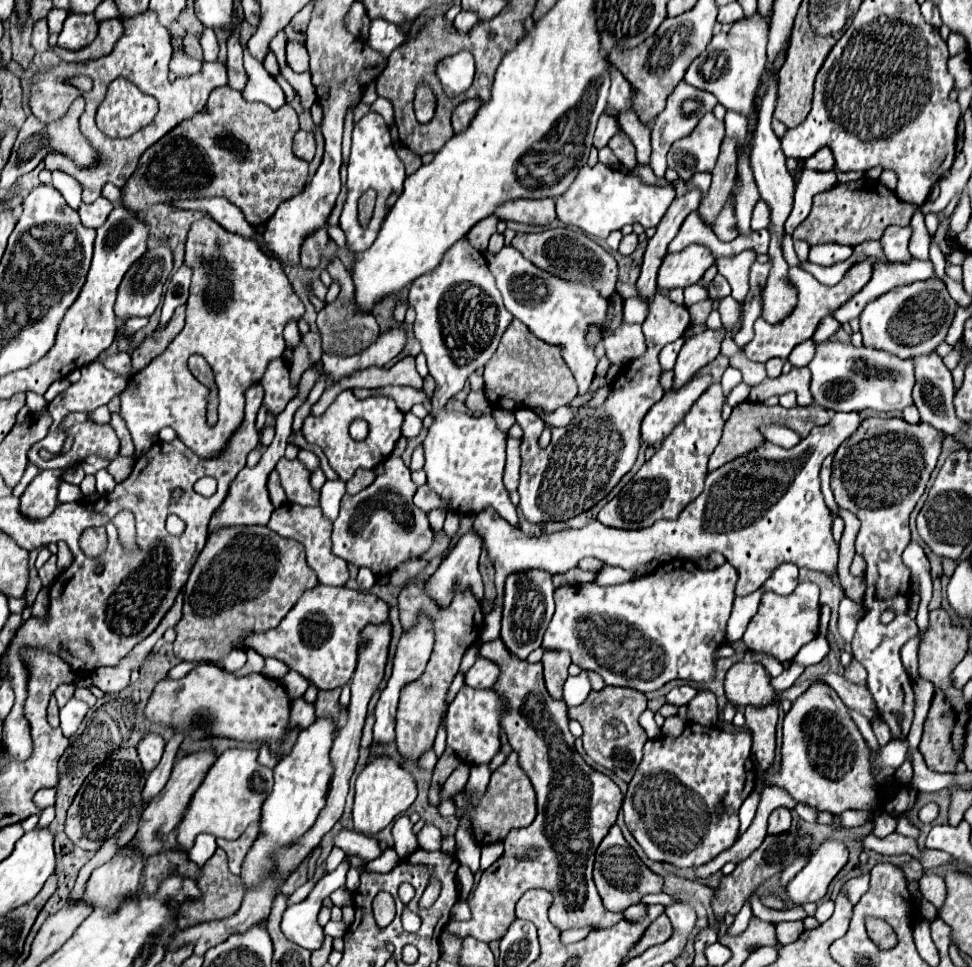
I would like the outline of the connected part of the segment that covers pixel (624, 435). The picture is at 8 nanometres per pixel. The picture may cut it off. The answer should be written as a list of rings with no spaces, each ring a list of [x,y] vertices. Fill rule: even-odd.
[[[658,292],[652,302],[648,304],[648,316],[642,324],[644,336],[646,336],[646,344],[648,350],[642,358],[632,360],[630,364],[622,366],[618,378],[612,384],[612,394],[608,396],[608,400],[594,410],[582,410],[572,422],[570,426],[564,428],[552,428],[552,442],[546,450],[540,450],[538,436],[544,430],[544,420],[528,410],[528,408],[520,408],[516,412],[516,422],[522,426],[524,436],[522,436],[522,470],[520,470],[520,486],[518,486],[518,494],[520,494],[520,508],[526,516],[528,522],[534,524],[544,524],[544,522],[552,522],[552,520],[570,520],[586,510],[590,510],[592,506],[596,506],[602,498],[606,498],[610,494],[610,490],[622,480],[622,476],[634,466],[638,450],[640,450],[640,422],[644,418],[644,414],[664,396],[664,388],[660,386],[658,378],[662,374],[662,368],[658,364],[658,352],[668,344],[678,340],[684,330],[690,326],[690,316],[688,316],[688,308],[674,304],[666,294]]]

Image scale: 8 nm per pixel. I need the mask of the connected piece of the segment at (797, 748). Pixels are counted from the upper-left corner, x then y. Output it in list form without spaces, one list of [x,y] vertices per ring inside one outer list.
[[[812,682],[784,716],[782,768],[778,774],[764,774],[766,784],[780,786],[802,804],[830,814],[844,810],[876,810],[878,786],[870,774],[870,752],[858,726],[852,722],[846,704],[826,682]]]

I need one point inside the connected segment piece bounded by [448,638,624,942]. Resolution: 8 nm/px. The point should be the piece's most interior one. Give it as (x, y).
(576, 804)

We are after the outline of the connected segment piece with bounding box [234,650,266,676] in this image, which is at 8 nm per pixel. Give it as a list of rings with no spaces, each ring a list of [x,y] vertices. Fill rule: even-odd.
[[[246,650],[246,654],[248,654],[248,662],[246,662],[246,666],[242,668],[242,670],[236,670],[234,674],[248,674],[248,672],[260,672],[262,668],[264,668],[264,658],[262,656],[258,656],[258,652],[252,652],[252,650]]]

